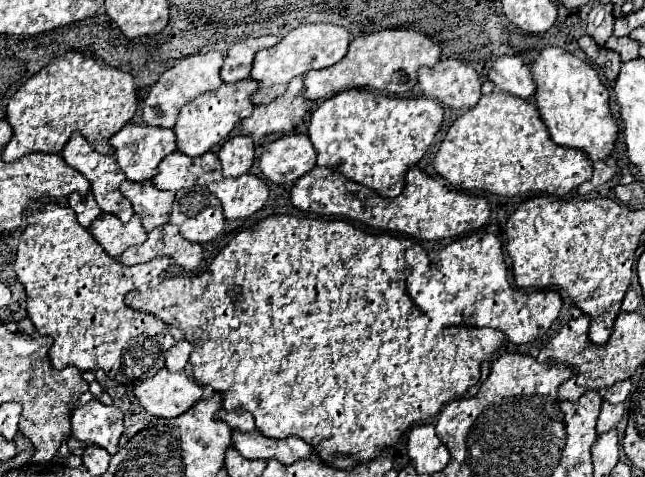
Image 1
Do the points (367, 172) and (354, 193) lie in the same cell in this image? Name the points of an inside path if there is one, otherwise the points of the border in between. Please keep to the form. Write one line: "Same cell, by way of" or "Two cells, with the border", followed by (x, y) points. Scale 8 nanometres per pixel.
Two cells, with the border (317, 165), (337, 170), (346, 178), (375, 190), (380, 196), (387, 199), (395, 198), (402, 193), (406, 174), (410, 168), (416, 165)

